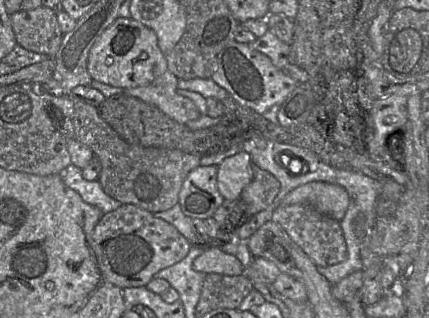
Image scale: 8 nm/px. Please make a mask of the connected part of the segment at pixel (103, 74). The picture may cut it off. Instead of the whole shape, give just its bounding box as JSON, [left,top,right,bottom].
[87,18,168,89]

